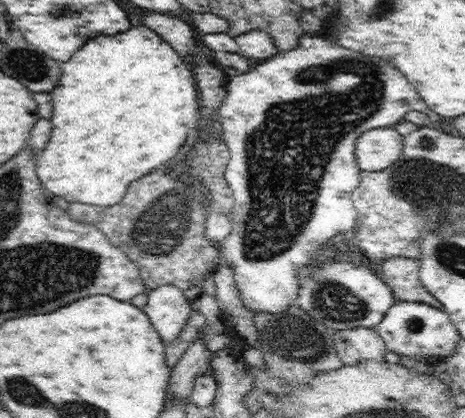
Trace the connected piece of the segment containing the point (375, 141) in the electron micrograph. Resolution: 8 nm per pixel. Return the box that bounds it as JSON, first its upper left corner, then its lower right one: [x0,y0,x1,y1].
[356,127,403,171]

